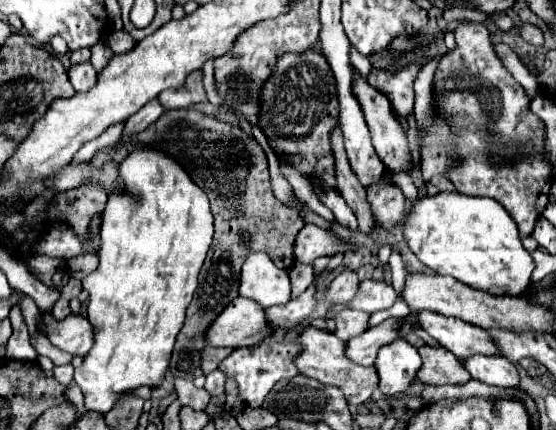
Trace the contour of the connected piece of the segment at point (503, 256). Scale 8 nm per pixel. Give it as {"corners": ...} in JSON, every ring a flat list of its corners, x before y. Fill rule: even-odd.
{"corners":[[437,193,419,199,405,221,405,239,411,251,421,259,421,263,431,267,435,273,451,275,469,287,483,289,487,293,517,297,531,285,531,273,535,269,531,253,521,245,515,221,511,219,511,215,507,215,501,203,495,203,495,199,469,197,459,193]]}

